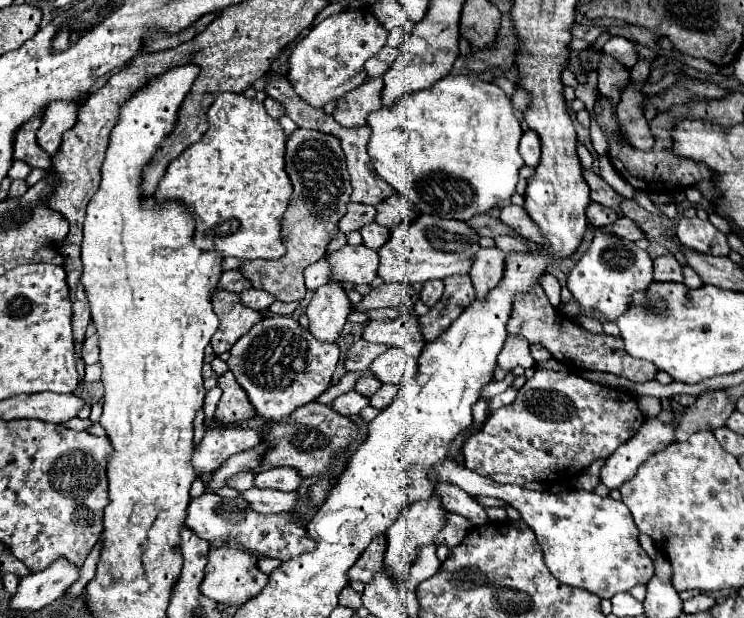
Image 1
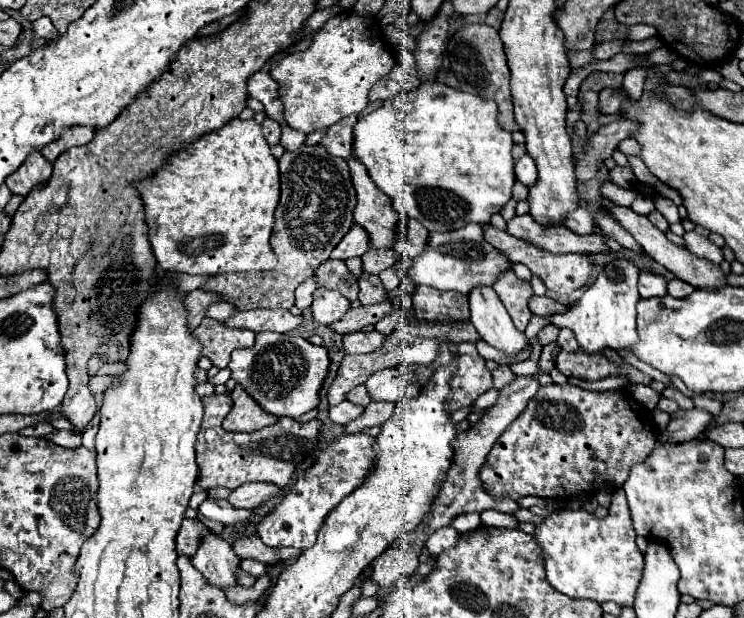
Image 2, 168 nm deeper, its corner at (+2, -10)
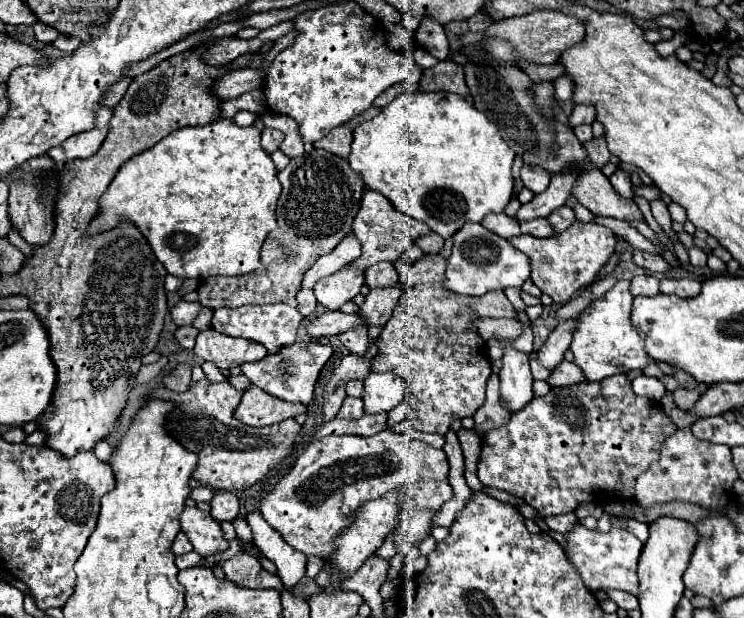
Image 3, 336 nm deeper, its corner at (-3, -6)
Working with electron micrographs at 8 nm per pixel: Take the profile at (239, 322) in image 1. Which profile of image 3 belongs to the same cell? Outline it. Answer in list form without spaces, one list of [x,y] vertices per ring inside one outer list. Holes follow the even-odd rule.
[[[206,329],[196,337],[194,355],[198,361],[210,361],[218,369],[232,369],[242,363],[256,363],[264,359],[266,349],[254,341],[234,339],[214,329]]]

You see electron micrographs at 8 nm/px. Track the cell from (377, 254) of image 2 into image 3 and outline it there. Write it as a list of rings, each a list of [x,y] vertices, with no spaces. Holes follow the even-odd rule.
[[[380,261],[366,273],[366,285],[368,289],[380,289],[380,287],[394,287],[398,285],[398,271],[390,261]]]

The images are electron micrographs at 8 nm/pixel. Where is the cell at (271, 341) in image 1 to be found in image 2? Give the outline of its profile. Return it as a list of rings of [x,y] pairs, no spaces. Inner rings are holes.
[[[275,331],[257,333],[255,345],[233,351],[229,369],[235,379],[267,413],[275,417],[301,417],[319,405],[319,391],[329,371],[329,355],[325,347],[311,345],[299,335],[281,335]]]

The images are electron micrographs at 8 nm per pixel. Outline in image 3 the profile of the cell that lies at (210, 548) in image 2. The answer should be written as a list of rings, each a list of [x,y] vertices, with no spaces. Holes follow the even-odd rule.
[[[186,507],[178,519],[180,531],[186,533],[198,555],[220,555],[228,549],[220,525],[198,507]]]

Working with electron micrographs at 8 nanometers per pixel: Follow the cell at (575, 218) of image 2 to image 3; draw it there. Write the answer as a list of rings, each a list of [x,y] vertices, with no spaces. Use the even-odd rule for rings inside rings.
[[[564,205],[558,211],[554,211],[548,217],[548,221],[550,221],[550,227],[554,227],[554,233],[562,233],[564,229],[568,229],[576,221],[576,217],[574,217],[574,211]]]

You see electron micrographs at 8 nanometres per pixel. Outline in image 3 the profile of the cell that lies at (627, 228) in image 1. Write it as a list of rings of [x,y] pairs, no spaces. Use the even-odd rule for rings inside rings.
[[[532,219],[532,221],[524,221],[520,223],[520,229],[524,235],[532,235],[532,237],[550,237],[554,235],[550,223],[546,219]]]

